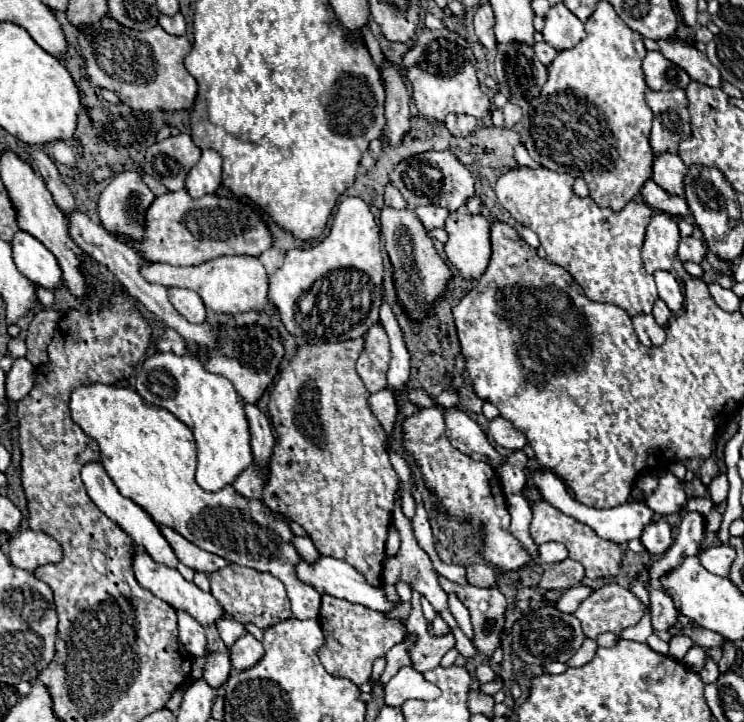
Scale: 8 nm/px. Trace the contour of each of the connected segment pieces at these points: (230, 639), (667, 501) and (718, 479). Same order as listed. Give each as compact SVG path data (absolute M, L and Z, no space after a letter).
M220 619L216 623L216 629L218 629L218 635L226 647L232 647L236 643L236 639L240 639L240 635L246 633L246 629L240 623L230 621L230 619Z
M666 473L664 477L658 479L658 487L652 495L644 499L644 503L656 513L656 515L672 515L682 509L686 503L686 495L682 489L680 479L676 479L672 473Z
M718 473L712 479L712 483L710 483L708 489L710 489L710 497L712 497L714 505L722 503L726 499L726 495L728 495L728 479L726 479L726 473Z

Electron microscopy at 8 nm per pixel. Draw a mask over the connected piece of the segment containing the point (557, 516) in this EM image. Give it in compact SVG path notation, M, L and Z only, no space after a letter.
M543 500L534 503L532 515L530 533L532 533L532 539L538 545L542 545L546 541L560 541L560 543L564 543L568 547L570 559L578 561L586 569L586 577L590 577L590 579L608 579L608 577L616 577L618 575L620 547L616 543L608 543L606 539L600 539L588 525L582 525L576 519L572 519L568 515L562 515L560 511Z

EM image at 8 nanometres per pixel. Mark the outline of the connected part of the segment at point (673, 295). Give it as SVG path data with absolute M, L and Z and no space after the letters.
M656 271L654 279L656 279L656 285L658 285L658 295L668 305L668 309L674 311L674 313L680 311L682 303L684 303L684 293L682 293L680 281L668 271Z

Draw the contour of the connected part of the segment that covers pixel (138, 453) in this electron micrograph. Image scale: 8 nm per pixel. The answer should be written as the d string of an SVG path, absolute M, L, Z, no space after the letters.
M94 383L88 387L78 387L72 393L70 399L70 409L72 409L72 419L82 427L86 435L90 435L98 447L100 447L100 461L118 487L118 491L132 499L136 505L140 505L154 523L158 525L168 525L174 531L178 531L182 537L192 541L204 551L210 551L214 555L224 557L226 561L246 565L258 571L268 571L274 577L278 577L288 591L290 603L292 603L292 613L296 619L316 619L318 609L320 609L320 593L316 593L312 587L300 583L296 579L296 573L292 567L296 565L298 553L290 545L292 531L288 525L282 521L282 517L276 513L276 519L272 517L270 509L264 507L262 501L248 501L242 495L234 491L234 487L224 487L222 491L216 493L206 493L198 487L194 481L194 469L196 469L196 445L192 431L176 419L170 411L162 407L148 407L144 399L128 387L118 387L118 385L104 385L104 383Z

